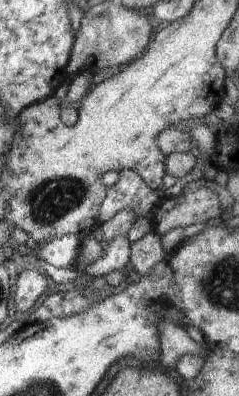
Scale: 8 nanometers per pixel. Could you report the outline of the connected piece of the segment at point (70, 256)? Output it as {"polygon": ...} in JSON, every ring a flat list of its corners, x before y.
{"polygon":[[63,235,43,244,36,244,35,255,55,268,76,270,81,244,82,241,77,235]]}

